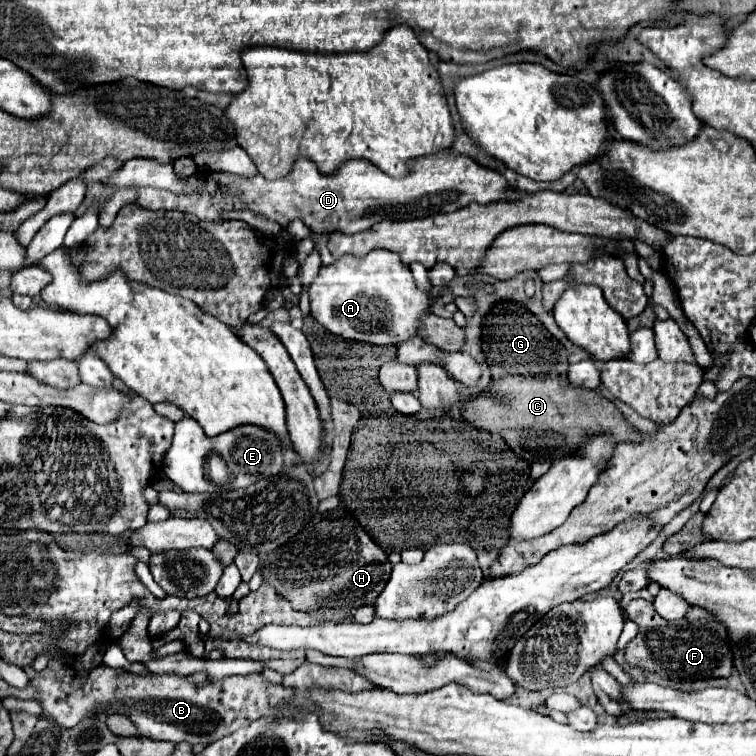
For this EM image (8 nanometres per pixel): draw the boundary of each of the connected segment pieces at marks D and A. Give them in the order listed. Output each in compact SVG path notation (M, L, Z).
M455 150L411 162L411 174L403 178L391 178L383 174L367 160L349 160L341 166L339 172L323 176L317 166L313 166L313 162L301 158L295 162L291 174L279 180L265 180L261 176L241 178L227 172L209 172L205 176L205 184L207 188L193 196L177 196L167 190L141 188L135 204L149 210L189 212L205 220L219 220L221 212L225 210L249 208L251 212L263 214L281 226L301 218L305 226L313 228L313 232L321 236L333 230L341 230L345 234L363 232L383 220L409 220L423 218L427 214L455 212L469 206L471 202L491 204L507 200L505 192L513 190L503 174L485 168L473 158L457 154Z
M373 250L365 258L337 258L331 266L321 266L319 276L309 288L311 316L329 332L355 342L371 342L381 346L397 346L411 340L419 332L419 318L431 312L431 296L417 288L413 274L401 258L389 250Z

